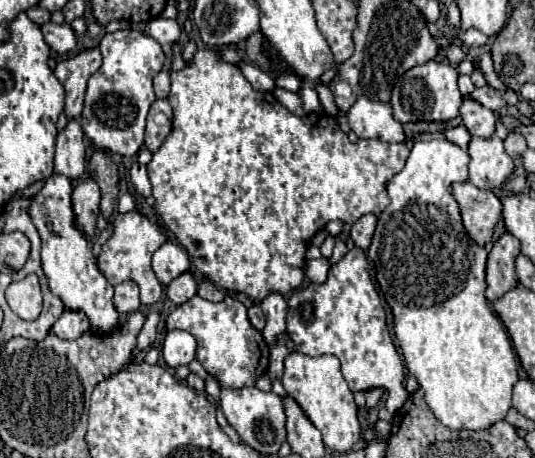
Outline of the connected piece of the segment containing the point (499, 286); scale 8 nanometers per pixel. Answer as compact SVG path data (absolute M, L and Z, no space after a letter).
M505 232L491 248L487 258L487 300L495 302L505 292L517 286L517 274L513 258L519 254L519 242L509 232Z

